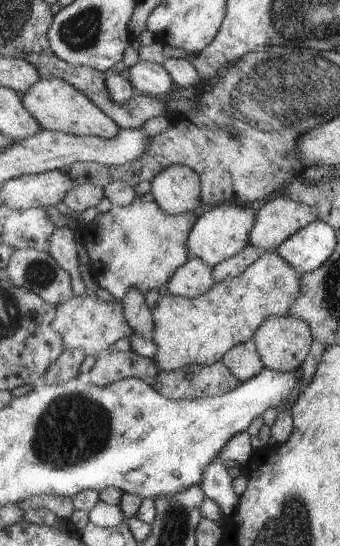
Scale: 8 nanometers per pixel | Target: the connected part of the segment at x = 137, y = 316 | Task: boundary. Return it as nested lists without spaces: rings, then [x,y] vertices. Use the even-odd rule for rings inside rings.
[[[129,287],[122,298],[125,320],[132,326],[134,333],[143,335],[146,339],[152,338],[154,318],[152,310],[146,303],[146,295],[138,288]]]

